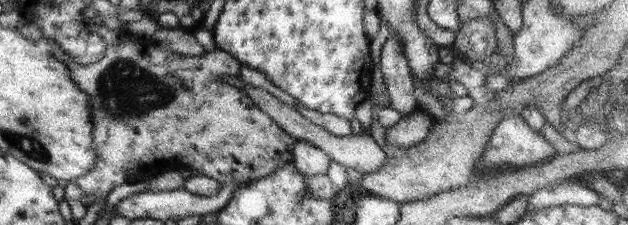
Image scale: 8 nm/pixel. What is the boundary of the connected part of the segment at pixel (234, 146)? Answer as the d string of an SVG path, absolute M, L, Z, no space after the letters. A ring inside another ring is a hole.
M95 22L84 25L86 31L89 33L100 35L106 41L106 52L101 61L92 63L91 65L79 65L73 61L70 55L67 55L58 45L54 44L54 41L49 40L49 43L53 45L51 54L53 57L62 61L71 72L71 79L78 85L78 88L83 90L88 97L90 97L90 112L93 122L92 131L92 148L98 156L98 160L95 165L81 177L78 177L74 182L82 189L84 193L84 199L79 199L81 203L85 204L86 207L93 203L97 203L99 199L105 199L106 195L118 185L121 185L124 178L122 177L121 167L123 167L123 173L131 173L131 165L139 165L141 169L152 169L153 171L163 171L163 169L195 169L199 174L203 174L222 184L231 183L240 179L245 182L246 179L249 181L258 180L267 176L270 176L277 168L283 168L286 165L291 165L293 159L293 148L296 139L289 135L284 129L279 127L276 121L273 121L262 109L259 109L254 101L247 97L246 93L243 93L242 89L231 86L228 83L222 82L220 79L221 75L235 75L240 73L241 62L237 61L230 53L221 51L219 49L205 52L198 56L187 56L179 55L171 51L161 50L152 39L140 39L131 36L125 30L111 30L108 29L103 23Z

